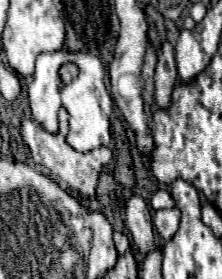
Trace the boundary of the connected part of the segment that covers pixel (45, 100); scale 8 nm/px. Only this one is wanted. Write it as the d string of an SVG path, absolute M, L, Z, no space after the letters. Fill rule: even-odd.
M66 50L40 54L36 60L36 72L32 76L32 82L28 84L28 100L30 100L32 118L36 122L40 122L40 126L44 130L48 130L50 134L58 134L58 112L60 112L60 108L66 108L66 112L70 114L70 120L68 120L70 128L68 128L66 142L76 152L90 152L94 148L108 146L112 140L110 116L112 116L114 104L112 104L112 96L106 88L104 78L106 78L106 68L104 68L102 60L94 54L66 52ZM66 62L76 62L80 68L80 74L76 80L62 86L58 70Z

